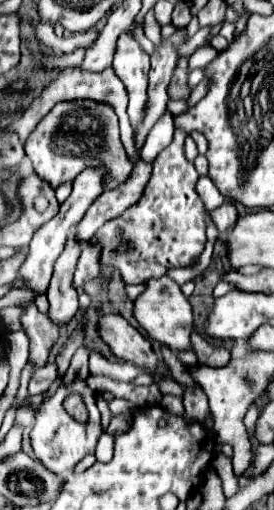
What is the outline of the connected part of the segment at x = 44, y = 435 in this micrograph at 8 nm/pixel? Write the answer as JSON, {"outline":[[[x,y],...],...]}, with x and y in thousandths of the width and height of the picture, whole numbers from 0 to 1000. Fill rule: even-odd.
{"outline":[[[266,747],[252,755],[223,755],[186,778],[172,778],[157,786],[157,794],[142,798],[142,810],[128,818],[128,833],[113,841],[113,873],[128,884],[128,896],[150,900],[150,908],[193,924],[193,927],[223,927],[245,920],[266,920],[310,892],[347,884],[354,861],[369,857],[376,841],[369,841],[369,810],[347,794],[347,767],[318,759],[310,747]],[[252,771],[296,771],[310,782],[310,794],[325,802],[325,829],[296,833],[281,829],[237,802],[230,802],[230,782]]]}

